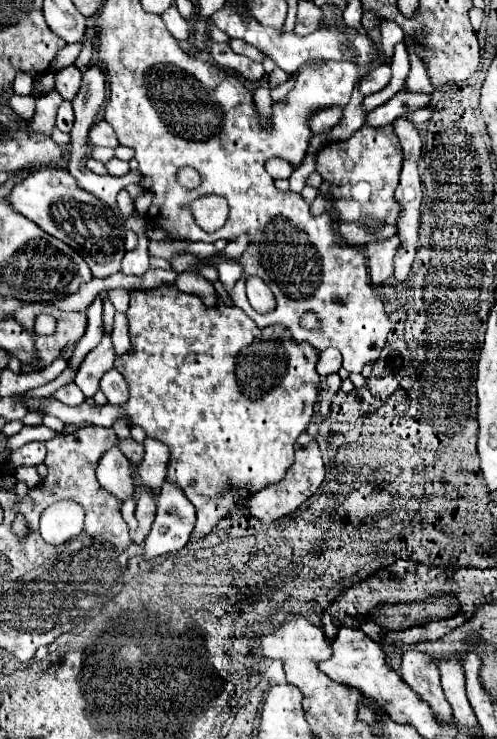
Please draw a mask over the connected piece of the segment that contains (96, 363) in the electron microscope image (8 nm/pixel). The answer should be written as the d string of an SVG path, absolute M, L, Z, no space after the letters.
M105 335L103 341L85 357L83 365L75 375L75 383L85 397L93 397L97 393L101 377L113 367L113 361L115 361L113 343L111 343L111 337Z

